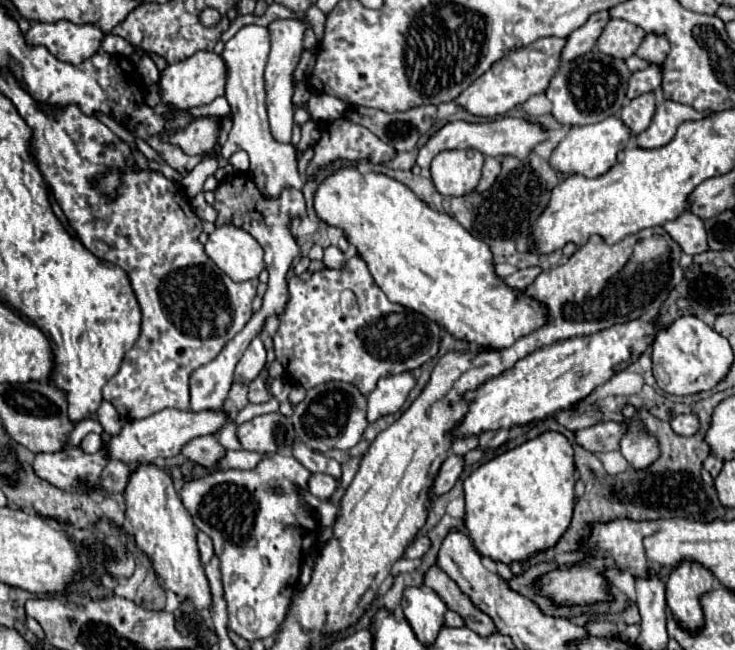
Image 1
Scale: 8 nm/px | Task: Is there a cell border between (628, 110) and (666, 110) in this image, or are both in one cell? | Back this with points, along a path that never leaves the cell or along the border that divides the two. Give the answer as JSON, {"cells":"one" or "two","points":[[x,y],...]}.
{"cells":"two","points":[[634,138],[639,133],[645,131],[651,124],[658,101]]}

